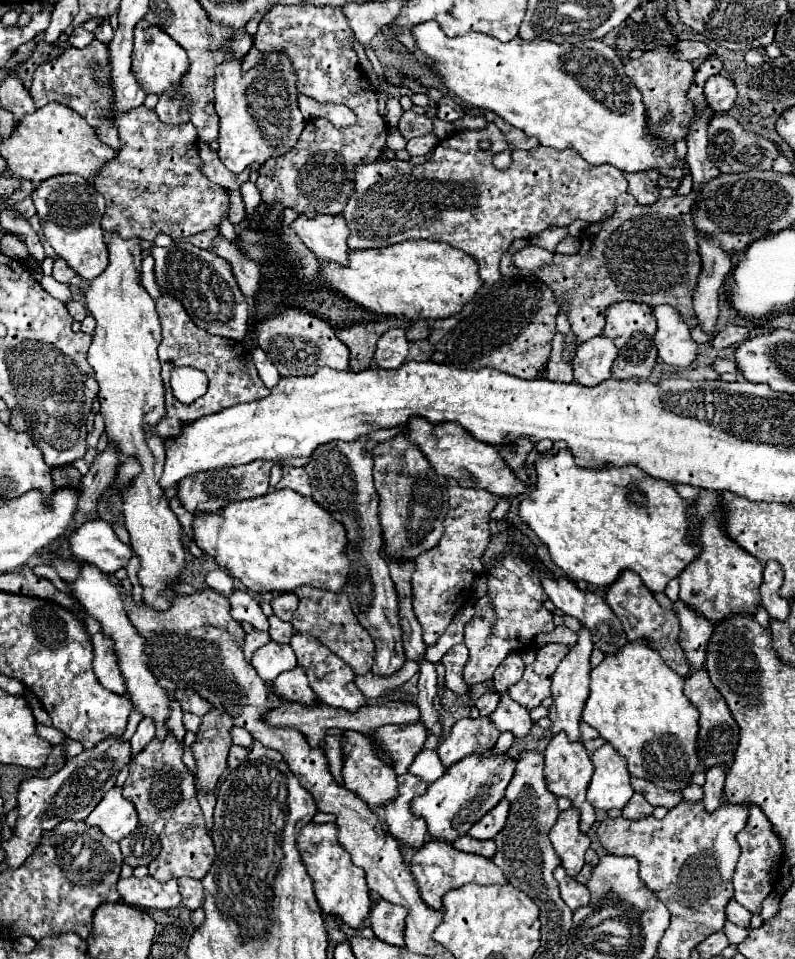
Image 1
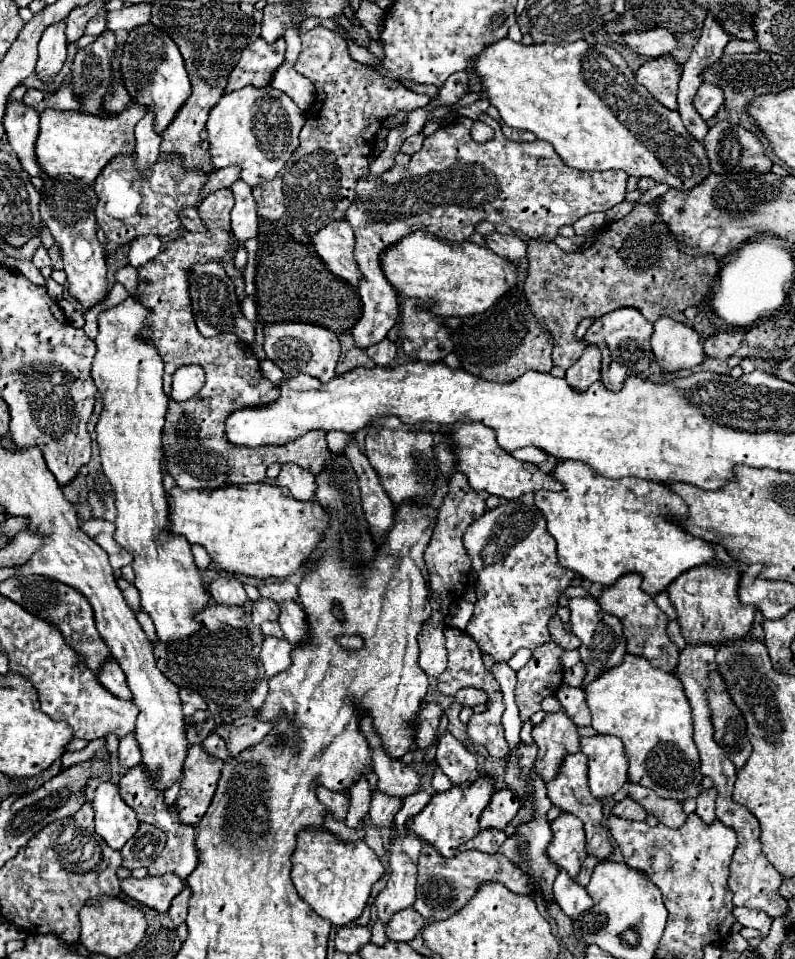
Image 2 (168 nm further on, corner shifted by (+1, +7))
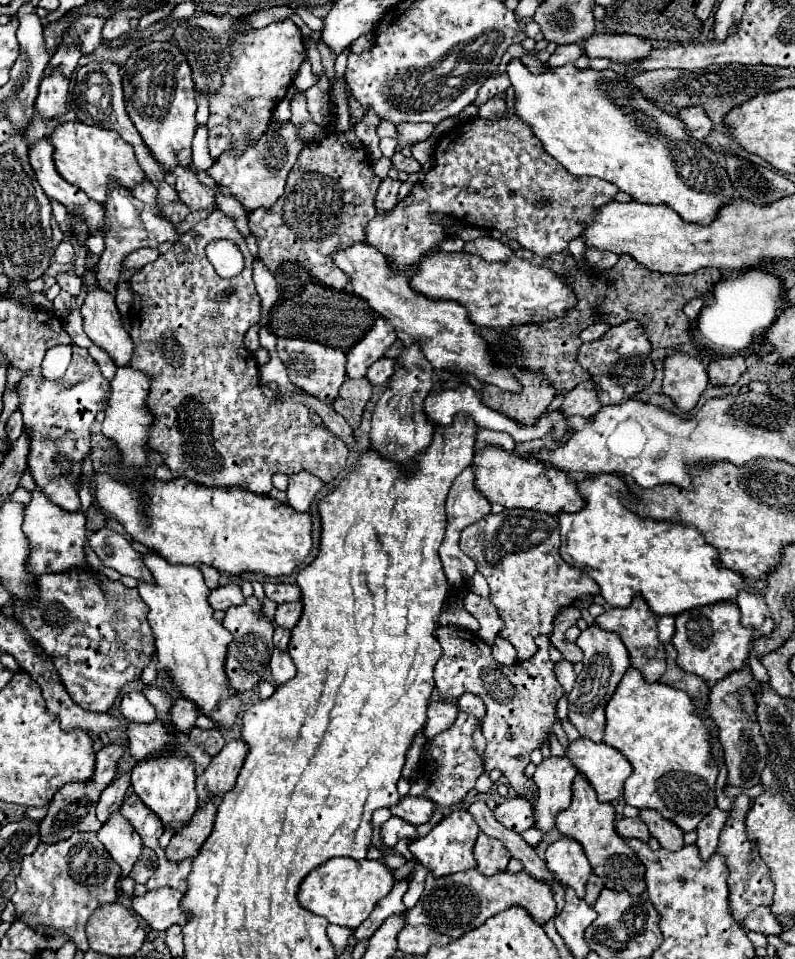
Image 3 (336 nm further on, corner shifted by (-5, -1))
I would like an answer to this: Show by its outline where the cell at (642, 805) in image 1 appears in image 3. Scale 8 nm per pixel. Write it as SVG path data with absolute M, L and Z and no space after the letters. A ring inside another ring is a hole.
M623 817L617 821L617 833L621 837L639 837L641 841L649 841L649 829L639 817Z

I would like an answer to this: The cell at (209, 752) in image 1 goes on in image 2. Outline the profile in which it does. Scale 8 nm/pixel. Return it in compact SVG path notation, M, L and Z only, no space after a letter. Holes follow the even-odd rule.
M201 745L189 747L179 797L175 801L175 809L183 825L195 827L205 815L213 799L221 767L223 761L207 755Z

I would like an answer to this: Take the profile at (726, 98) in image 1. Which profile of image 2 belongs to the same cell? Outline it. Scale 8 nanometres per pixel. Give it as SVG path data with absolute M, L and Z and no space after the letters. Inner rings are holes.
M705 83L697 89L695 99L693 99L693 107L699 115L703 115L705 121L709 121L719 111L721 105L723 105L723 91L717 85Z

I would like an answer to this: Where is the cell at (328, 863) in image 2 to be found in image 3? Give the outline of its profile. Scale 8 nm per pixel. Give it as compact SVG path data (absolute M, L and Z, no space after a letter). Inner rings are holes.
M333 857L313 869L299 885L297 899L311 913L325 917L333 925L357 929L375 909L375 905L393 889L395 879L383 861L355 861L351 857Z

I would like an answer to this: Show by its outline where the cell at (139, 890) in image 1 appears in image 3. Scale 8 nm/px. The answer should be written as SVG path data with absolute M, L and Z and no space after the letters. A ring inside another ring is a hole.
M161 887L155 891L147 891L141 897L131 897L135 913L139 913L149 927L157 931L167 931L171 925L183 925L187 915L181 911L179 901L183 893L171 887Z

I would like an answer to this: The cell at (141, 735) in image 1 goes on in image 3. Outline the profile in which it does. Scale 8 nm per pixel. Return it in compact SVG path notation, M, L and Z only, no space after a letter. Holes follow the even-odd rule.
M123 775L123 777L119 777L117 781L113 781L111 787L107 787L107 789L101 793L101 799L99 799L99 803L97 803L97 817L99 817L101 823L103 823L113 811L117 811L117 809L121 807L129 785L131 785L129 775Z

